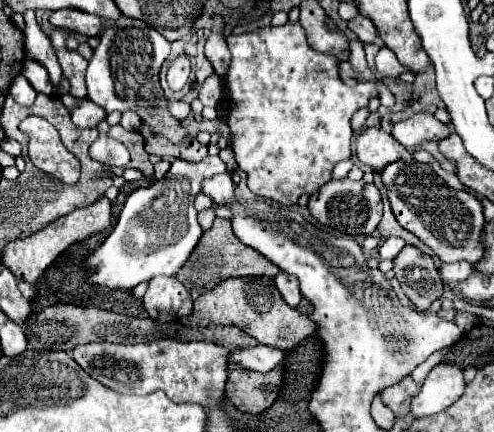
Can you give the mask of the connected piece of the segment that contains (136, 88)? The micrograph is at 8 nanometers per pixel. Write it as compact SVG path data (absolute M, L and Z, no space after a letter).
M122 16L118 22L108 26L100 38L94 56L86 70L86 98L104 108L106 112L136 110L144 124L152 126L156 134L168 136L172 142L182 142L186 138L186 128L178 124L166 110L166 98L158 82L158 72L170 56L170 42L150 28L148 24Z

